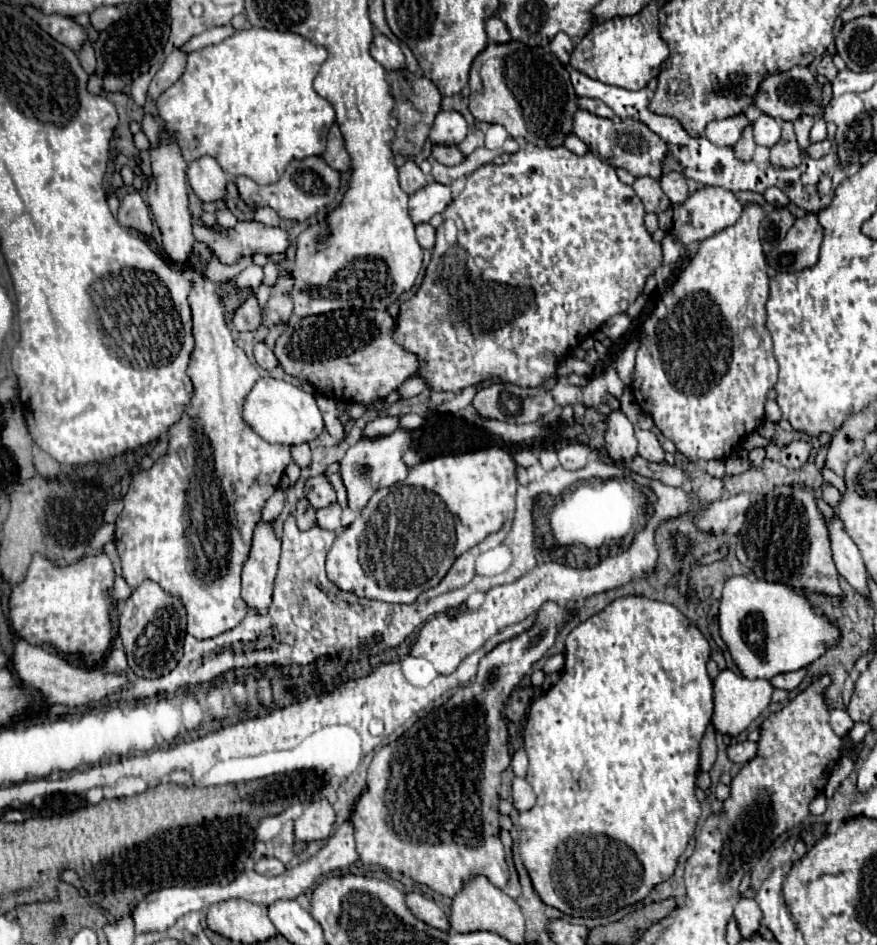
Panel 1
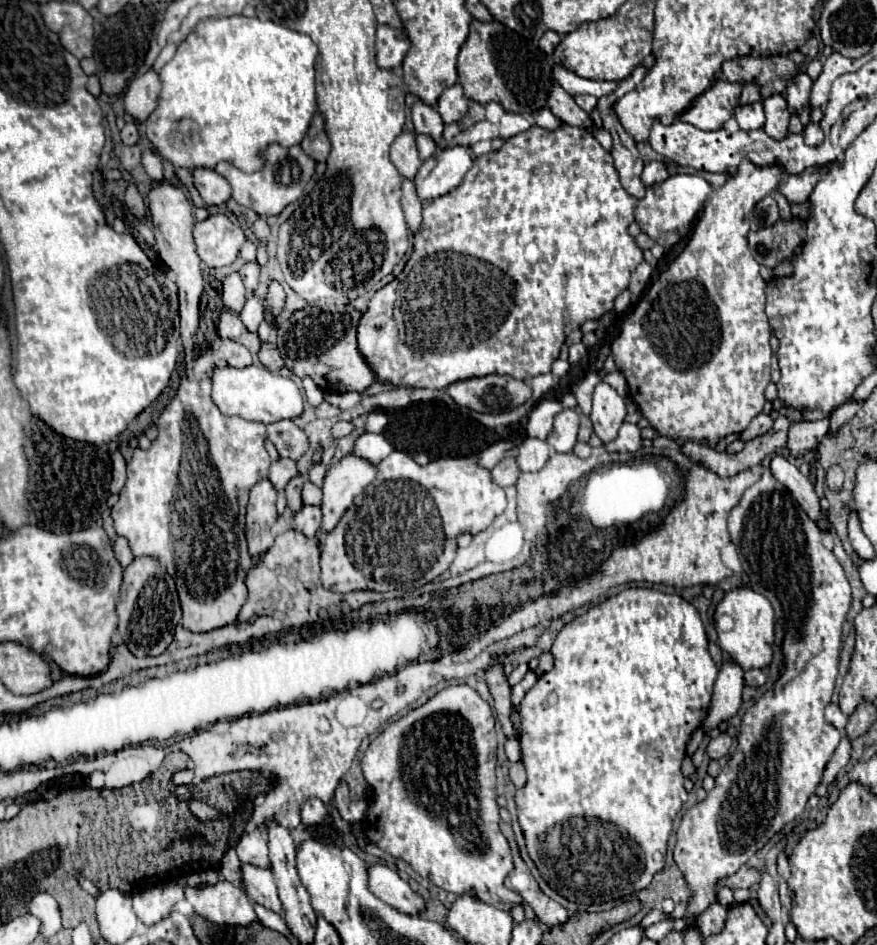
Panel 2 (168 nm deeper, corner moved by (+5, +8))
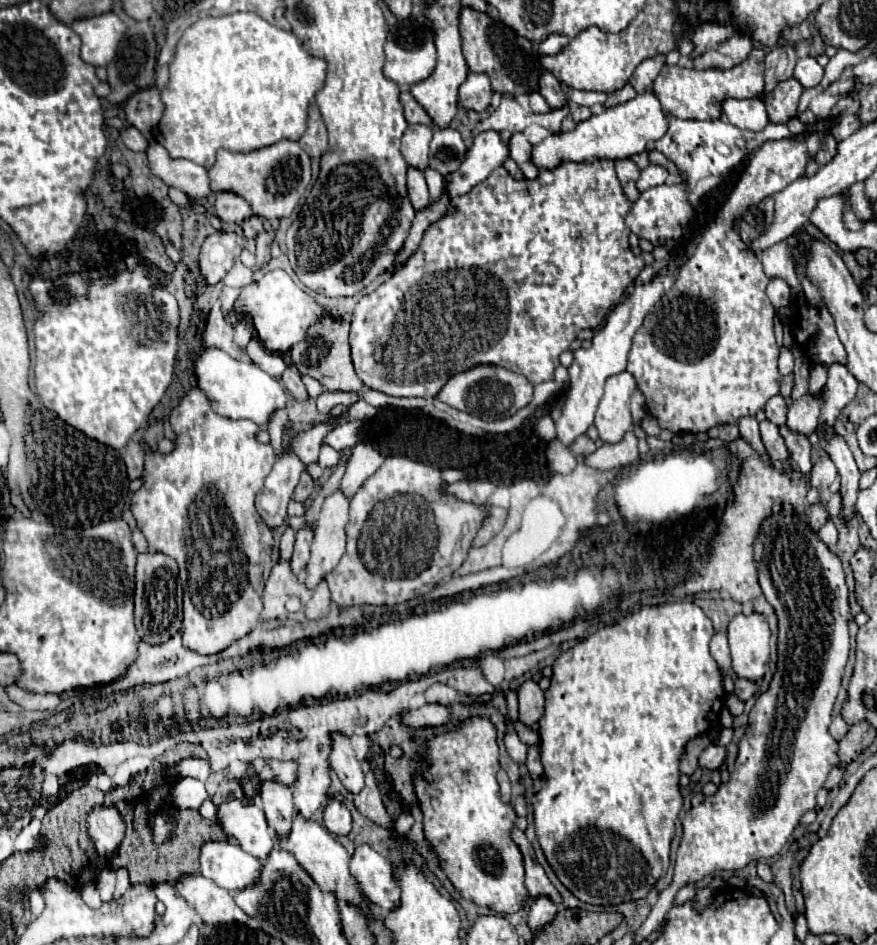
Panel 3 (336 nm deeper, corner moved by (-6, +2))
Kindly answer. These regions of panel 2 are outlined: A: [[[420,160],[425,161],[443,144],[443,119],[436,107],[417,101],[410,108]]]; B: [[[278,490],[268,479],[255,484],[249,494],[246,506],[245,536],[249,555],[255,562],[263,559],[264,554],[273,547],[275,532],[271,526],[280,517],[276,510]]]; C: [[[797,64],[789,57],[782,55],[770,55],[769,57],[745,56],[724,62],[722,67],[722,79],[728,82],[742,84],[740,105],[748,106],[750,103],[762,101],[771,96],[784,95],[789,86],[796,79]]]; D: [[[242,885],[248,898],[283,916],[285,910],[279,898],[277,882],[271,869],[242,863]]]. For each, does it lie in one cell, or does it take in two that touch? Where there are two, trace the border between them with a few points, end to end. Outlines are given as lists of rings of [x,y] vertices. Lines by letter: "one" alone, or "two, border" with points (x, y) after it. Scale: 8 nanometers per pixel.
A: two, border (416, 134), (428, 135), (439, 146)
B: one
C: two, border (743, 85), (753, 82), (757, 86), (762, 98)
D: one

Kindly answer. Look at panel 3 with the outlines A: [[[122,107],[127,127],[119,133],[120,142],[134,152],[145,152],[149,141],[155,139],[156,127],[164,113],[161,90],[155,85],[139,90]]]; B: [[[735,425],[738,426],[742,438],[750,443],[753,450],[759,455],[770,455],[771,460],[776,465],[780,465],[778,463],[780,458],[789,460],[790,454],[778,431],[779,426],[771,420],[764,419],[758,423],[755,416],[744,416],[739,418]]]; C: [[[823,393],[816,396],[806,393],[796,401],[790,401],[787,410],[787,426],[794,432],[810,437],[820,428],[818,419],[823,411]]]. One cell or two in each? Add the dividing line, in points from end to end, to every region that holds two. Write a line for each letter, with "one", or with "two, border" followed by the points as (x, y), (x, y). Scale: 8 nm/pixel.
A: two, border (127, 124), (133, 125), (149, 140)
B: two, border (759, 423), (759, 435), (766, 453)
C: one

